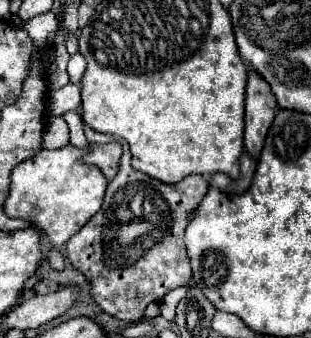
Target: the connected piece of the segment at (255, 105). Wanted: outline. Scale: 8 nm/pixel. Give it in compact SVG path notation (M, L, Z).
M254 72L248 74L244 113L244 152L258 160L264 138L272 126L278 104L270 86Z

